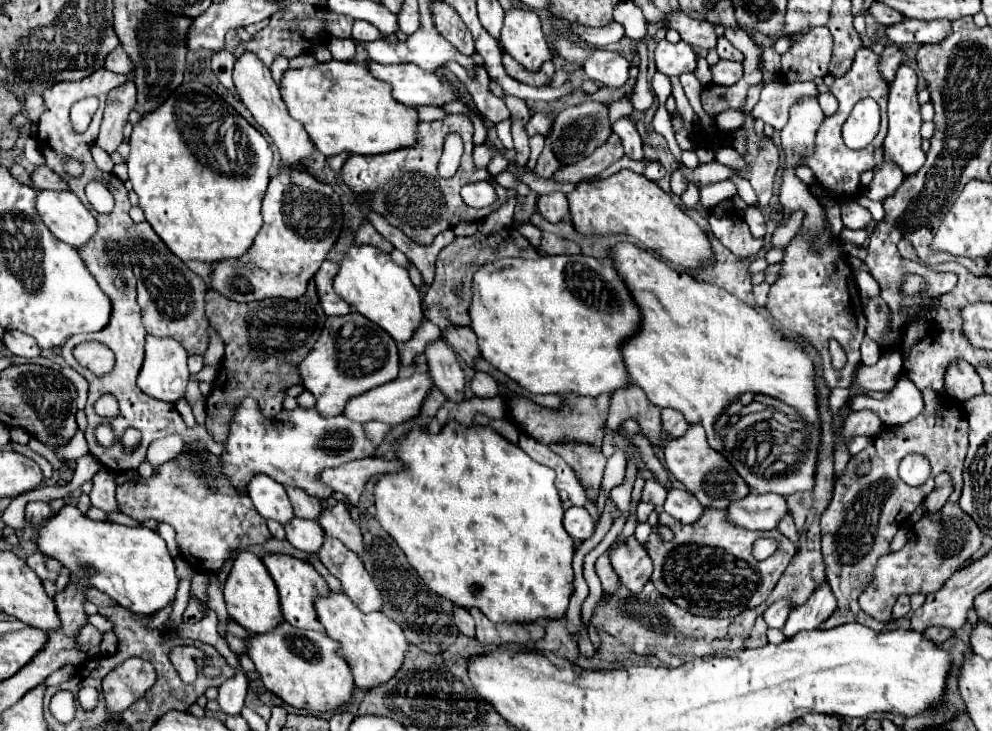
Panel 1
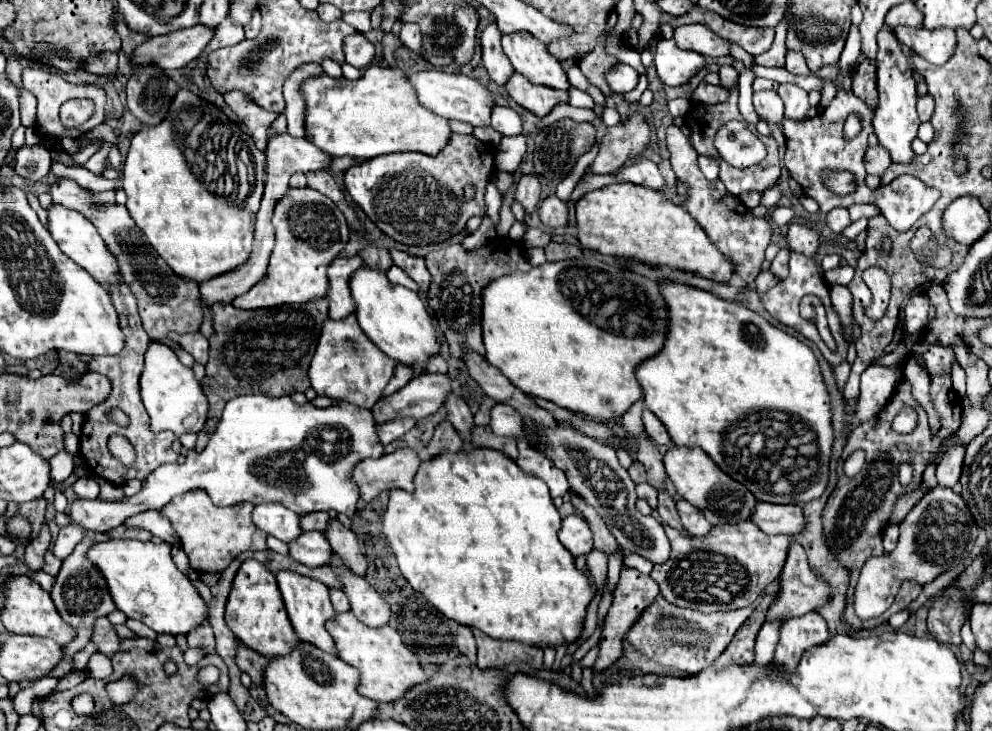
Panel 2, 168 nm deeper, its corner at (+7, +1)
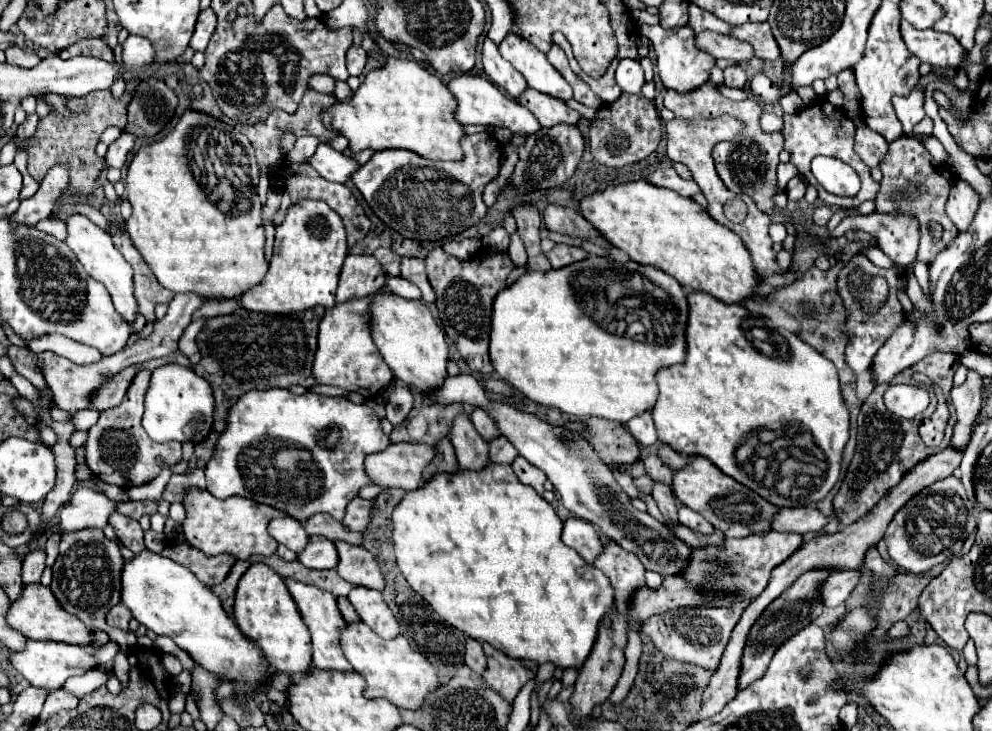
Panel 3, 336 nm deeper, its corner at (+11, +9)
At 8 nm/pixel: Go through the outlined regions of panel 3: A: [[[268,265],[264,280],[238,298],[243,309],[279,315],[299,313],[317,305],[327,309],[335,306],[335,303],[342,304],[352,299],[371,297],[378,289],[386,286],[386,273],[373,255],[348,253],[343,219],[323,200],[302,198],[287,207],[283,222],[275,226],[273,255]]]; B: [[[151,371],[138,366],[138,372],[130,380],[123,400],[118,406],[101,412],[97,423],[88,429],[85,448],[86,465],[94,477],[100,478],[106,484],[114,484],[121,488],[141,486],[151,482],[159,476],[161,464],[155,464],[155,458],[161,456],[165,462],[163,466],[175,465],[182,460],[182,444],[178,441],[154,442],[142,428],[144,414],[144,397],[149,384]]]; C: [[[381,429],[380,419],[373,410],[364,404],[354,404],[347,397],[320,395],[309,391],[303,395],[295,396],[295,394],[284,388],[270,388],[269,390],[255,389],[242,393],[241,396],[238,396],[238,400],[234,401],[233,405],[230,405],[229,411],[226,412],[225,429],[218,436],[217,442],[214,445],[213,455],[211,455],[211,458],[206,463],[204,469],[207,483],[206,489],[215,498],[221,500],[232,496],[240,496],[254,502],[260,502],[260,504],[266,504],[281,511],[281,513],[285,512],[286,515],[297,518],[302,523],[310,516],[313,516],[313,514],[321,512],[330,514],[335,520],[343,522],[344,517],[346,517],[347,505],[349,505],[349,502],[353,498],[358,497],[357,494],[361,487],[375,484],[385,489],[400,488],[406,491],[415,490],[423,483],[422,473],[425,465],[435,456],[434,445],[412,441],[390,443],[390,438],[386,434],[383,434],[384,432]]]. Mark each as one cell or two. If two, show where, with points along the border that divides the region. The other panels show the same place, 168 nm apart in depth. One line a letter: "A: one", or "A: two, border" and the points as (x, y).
A: two, border (348, 253), (344, 257), (337, 277), (334, 295), (336, 302)
B: one
C: two, border (390, 443), (380, 451), (371, 452), (363, 460), (364, 472), (372, 483)

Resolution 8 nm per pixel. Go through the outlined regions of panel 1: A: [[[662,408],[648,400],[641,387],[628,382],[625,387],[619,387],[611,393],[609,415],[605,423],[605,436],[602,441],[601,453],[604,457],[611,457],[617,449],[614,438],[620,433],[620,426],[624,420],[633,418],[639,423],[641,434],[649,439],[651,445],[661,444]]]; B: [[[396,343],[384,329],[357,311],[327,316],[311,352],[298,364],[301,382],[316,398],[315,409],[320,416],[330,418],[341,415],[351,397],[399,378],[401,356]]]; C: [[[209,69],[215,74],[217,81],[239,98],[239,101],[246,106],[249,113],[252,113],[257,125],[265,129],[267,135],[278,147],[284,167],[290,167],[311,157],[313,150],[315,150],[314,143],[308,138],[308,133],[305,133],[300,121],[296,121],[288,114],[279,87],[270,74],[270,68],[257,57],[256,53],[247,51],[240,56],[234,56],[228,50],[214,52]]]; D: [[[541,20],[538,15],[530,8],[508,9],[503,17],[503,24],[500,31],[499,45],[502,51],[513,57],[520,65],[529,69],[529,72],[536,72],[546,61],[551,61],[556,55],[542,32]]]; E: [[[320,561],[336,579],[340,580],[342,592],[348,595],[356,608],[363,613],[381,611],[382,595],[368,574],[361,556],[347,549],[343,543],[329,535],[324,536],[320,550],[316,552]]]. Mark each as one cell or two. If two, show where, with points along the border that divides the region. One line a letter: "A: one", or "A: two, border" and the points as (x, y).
A: one
B: one
C: two, border (236, 56), (231, 69), (231, 77), (239, 97)
D: one
E: one

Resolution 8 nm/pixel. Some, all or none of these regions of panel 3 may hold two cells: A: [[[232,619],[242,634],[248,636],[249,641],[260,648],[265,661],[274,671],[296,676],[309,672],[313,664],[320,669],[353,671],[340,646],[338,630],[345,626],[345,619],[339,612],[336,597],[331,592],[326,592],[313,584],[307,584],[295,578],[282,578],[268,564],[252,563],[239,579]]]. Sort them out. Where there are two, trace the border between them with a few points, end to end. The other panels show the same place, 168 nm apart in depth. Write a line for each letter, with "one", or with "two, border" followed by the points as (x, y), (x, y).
A: two, border (284, 578), (286, 589), (307, 628), (311, 644), (311, 661), (313, 663)

